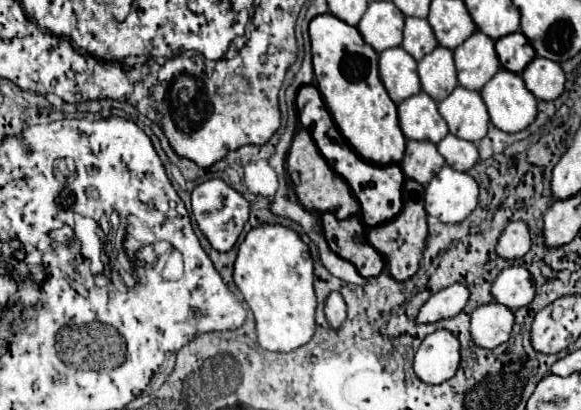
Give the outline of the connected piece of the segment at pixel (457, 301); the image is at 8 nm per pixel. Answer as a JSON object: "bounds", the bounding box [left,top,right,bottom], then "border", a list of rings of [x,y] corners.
{"bounds":[418,283,468,323],"border":[[[454,283],[436,295],[432,295],[418,313],[418,323],[434,323],[458,315],[468,303],[468,287],[464,283]]]}

